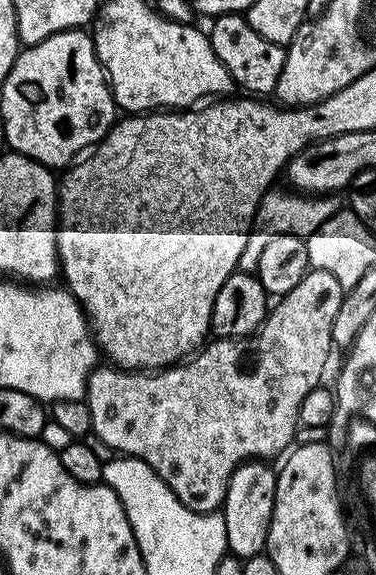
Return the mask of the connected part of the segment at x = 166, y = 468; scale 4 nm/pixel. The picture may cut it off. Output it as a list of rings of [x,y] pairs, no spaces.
[[[310,269],[305,272],[303,281],[299,281],[299,285],[295,285],[295,289],[291,289],[291,293],[280,296],[272,304],[269,315],[265,318],[265,323],[256,335],[250,335],[244,339],[214,338],[212,341],[206,342],[188,361],[182,361],[164,369],[157,369],[152,373],[123,371],[112,365],[98,366],[89,373],[89,384],[84,397],[91,409],[92,434],[98,435],[113,450],[110,452],[144,461],[171,488],[175,497],[179,497],[179,501],[183,501],[183,505],[187,505],[192,511],[216,512],[225,502],[225,494],[236,467],[250,461],[273,461],[277,454],[280,456],[290,450],[291,444],[294,442],[292,439],[296,437],[297,429],[299,430],[300,406],[303,399],[311,390],[322,386],[321,374],[324,373],[325,366],[329,363],[329,350],[334,350],[335,347],[331,337],[331,325],[335,325],[335,313],[339,313],[342,294],[343,288],[339,285],[339,281],[335,281],[335,277],[331,277],[331,273]]]

